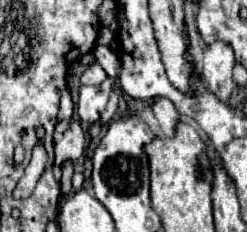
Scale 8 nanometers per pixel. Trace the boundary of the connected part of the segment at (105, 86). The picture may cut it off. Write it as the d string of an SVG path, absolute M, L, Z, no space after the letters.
M103 81L97 87L81 87L77 103L79 119L85 123L95 123L99 115L105 111L109 95L111 95L111 81Z

